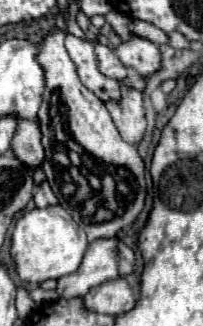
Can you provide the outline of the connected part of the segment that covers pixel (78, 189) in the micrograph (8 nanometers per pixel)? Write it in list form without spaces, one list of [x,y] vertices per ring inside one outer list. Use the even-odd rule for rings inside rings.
[[[54,28],[42,38],[36,56],[38,64],[44,70],[44,92],[38,110],[38,120],[42,126],[42,146],[46,150],[44,174],[60,206],[78,222],[78,226],[82,226],[82,230],[86,230],[88,242],[94,242],[98,238],[112,238],[120,228],[132,224],[134,218],[140,214],[146,198],[144,162],[138,156],[136,148],[122,140],[104,102],[80,82],[76,66],[64,48],[64,36],[66,34],[60,28]]]

